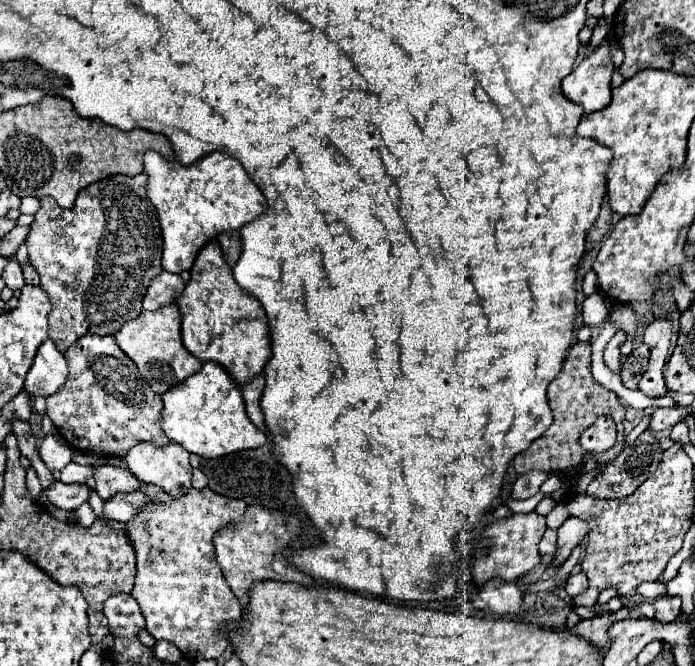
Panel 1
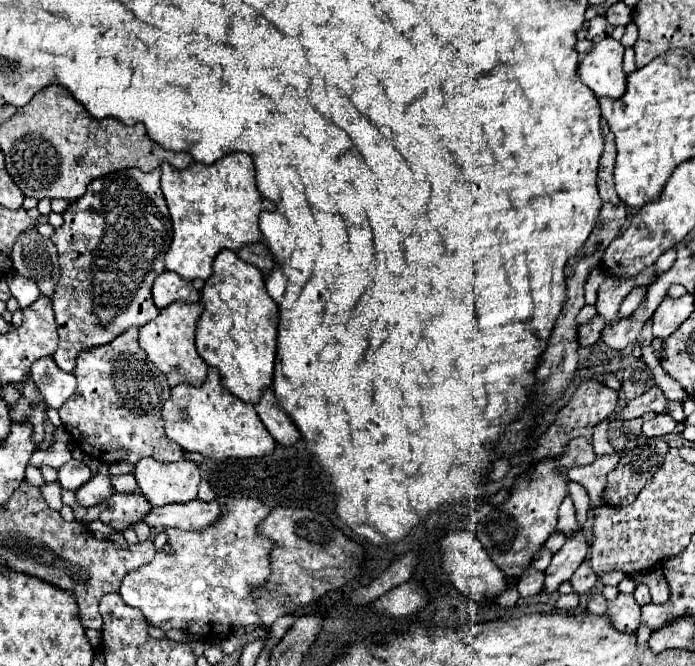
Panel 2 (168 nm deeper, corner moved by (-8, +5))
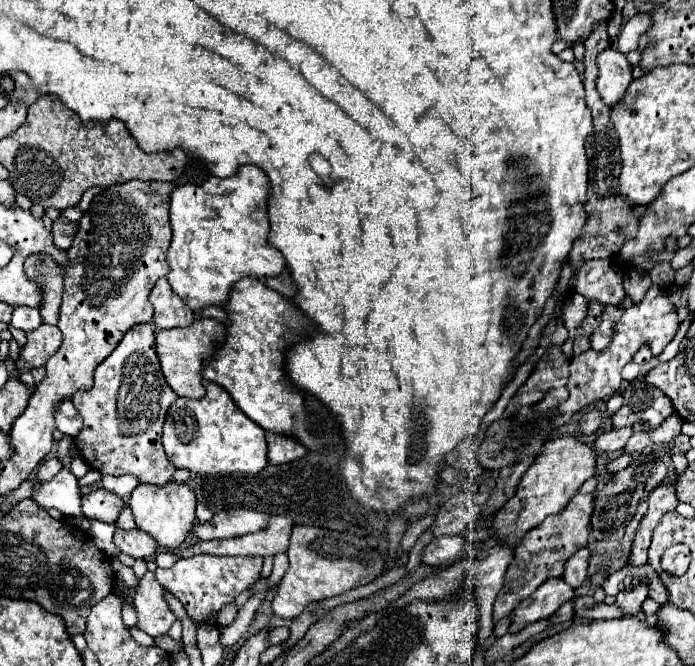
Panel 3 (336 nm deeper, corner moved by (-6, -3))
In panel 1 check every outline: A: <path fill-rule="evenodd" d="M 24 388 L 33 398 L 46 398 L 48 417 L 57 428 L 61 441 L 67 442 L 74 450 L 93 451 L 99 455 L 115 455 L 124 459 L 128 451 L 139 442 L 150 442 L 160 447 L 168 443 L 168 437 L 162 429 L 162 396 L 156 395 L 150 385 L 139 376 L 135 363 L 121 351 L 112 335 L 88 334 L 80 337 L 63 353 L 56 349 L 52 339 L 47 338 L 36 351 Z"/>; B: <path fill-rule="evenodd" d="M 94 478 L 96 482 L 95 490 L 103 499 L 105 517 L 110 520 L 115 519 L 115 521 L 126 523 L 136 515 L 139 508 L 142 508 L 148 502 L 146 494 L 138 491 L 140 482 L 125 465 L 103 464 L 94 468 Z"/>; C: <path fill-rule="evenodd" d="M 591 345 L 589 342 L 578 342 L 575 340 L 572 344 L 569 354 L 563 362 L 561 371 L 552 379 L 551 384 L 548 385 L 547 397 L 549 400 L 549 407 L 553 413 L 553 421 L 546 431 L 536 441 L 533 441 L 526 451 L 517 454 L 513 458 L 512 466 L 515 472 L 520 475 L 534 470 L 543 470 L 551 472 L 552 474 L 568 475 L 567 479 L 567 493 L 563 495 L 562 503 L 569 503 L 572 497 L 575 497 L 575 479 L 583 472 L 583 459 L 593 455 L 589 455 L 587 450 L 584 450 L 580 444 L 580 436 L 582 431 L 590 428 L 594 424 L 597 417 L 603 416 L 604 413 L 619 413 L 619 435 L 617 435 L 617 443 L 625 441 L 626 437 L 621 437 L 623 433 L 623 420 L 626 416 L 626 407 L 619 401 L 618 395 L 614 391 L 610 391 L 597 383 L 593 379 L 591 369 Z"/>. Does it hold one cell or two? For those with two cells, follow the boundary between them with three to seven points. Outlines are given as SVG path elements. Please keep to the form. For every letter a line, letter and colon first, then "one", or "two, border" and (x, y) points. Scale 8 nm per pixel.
A: two, border (63, 353), (67, 367), (65, 382), (55, 392), (45, 397)
B: two, border (137, 490), (118, 491), (108, 499), (103, 500)
C: one

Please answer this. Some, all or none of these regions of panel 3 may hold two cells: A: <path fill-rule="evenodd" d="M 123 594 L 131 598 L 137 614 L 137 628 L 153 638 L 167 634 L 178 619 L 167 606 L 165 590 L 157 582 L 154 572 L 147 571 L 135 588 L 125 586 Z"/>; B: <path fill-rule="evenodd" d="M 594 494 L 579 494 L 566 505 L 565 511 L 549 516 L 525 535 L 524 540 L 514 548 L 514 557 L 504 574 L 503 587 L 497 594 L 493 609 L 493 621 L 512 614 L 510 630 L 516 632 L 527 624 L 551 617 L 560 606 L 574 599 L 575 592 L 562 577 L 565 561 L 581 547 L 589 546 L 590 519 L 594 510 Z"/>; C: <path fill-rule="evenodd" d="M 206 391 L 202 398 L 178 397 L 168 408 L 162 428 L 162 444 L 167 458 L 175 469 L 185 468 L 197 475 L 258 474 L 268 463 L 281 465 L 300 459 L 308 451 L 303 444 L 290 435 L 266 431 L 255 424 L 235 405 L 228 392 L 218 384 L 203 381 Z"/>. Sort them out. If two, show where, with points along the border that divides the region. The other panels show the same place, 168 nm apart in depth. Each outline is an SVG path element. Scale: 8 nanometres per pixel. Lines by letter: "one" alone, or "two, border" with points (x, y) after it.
A: one
B: two, border (561, 577), (547, 578), (512, 613)
C: two, border (266, 431), (265, 440), (269, 462)

